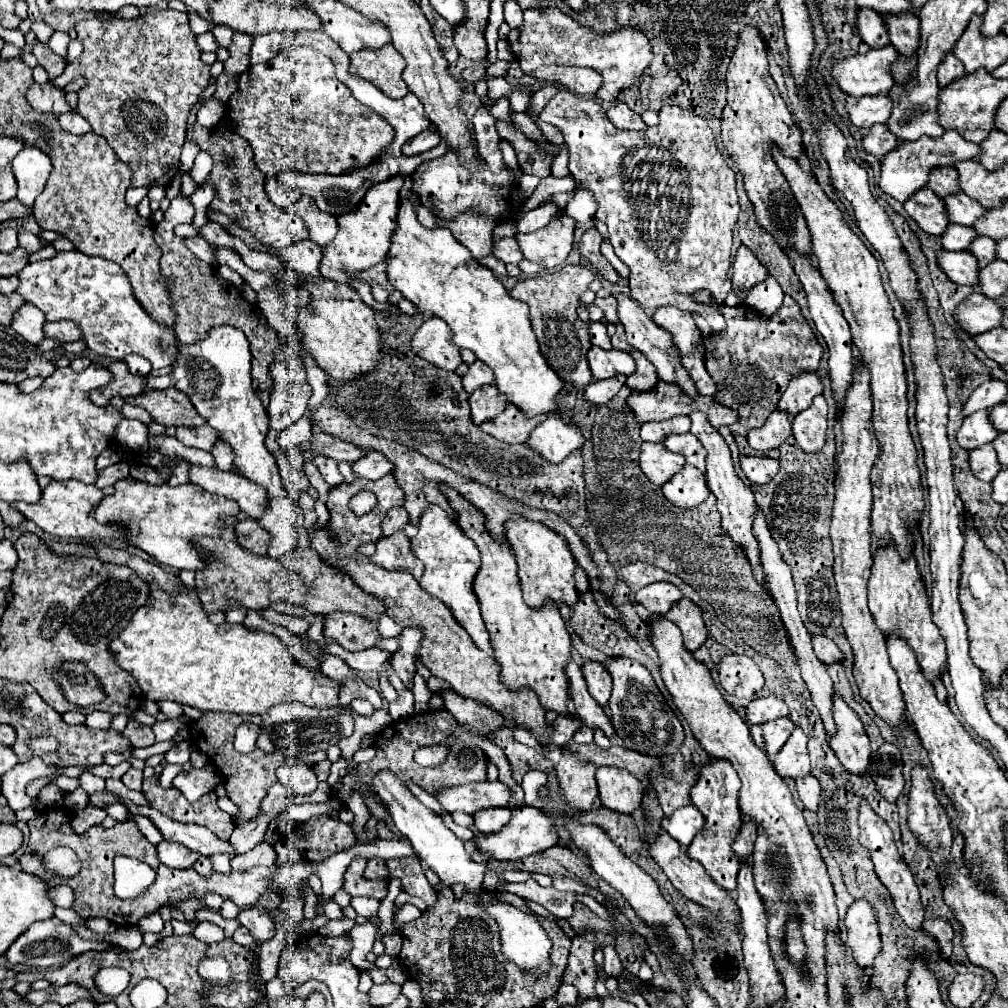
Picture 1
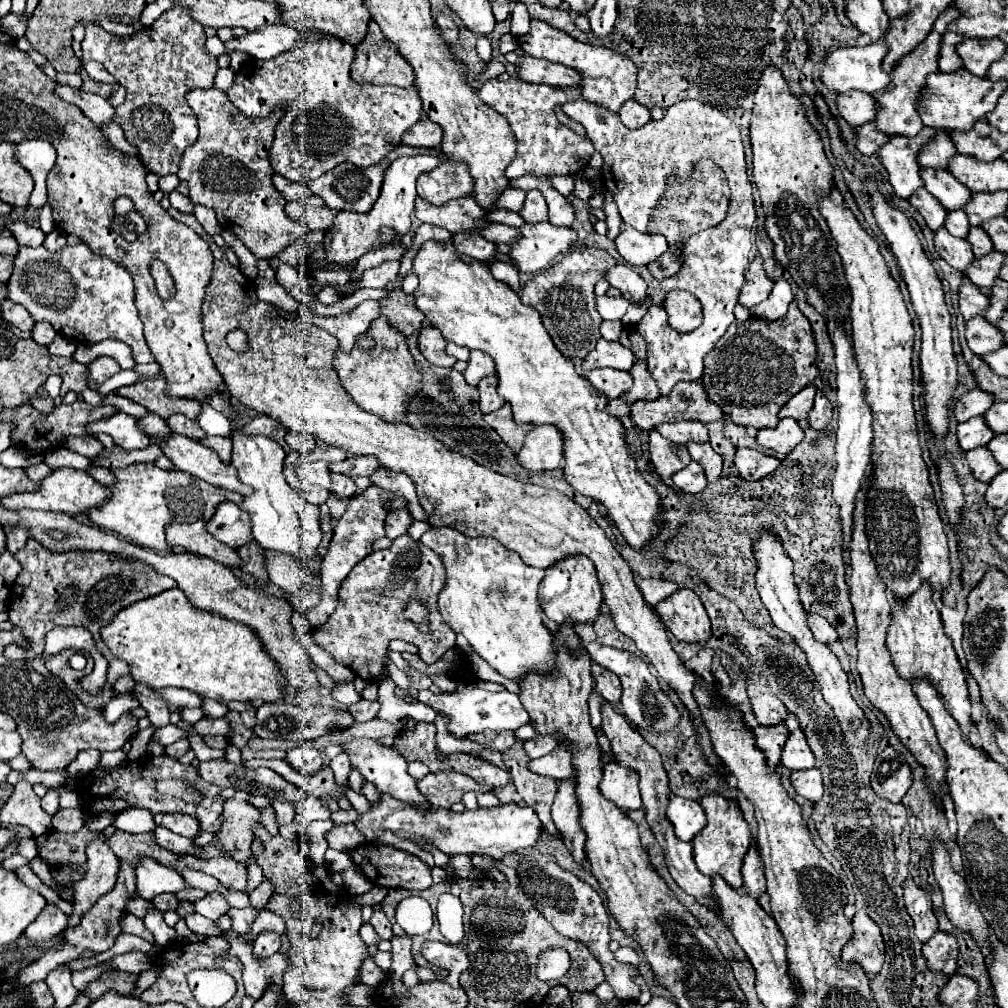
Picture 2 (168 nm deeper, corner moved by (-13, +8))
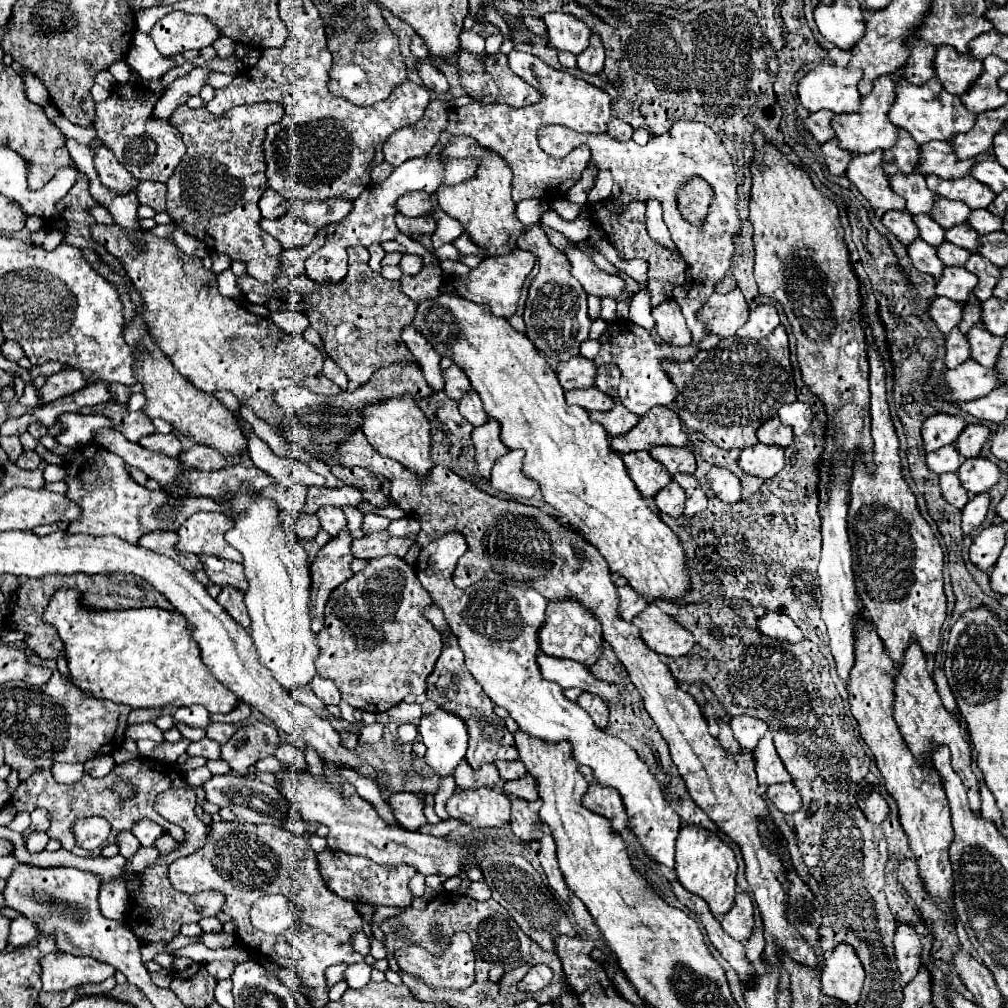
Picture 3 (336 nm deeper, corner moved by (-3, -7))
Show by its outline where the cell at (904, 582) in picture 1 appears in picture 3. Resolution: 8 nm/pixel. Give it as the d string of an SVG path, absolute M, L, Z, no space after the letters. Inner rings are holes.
M913 641L905 649L903 663L897 667L897 675L893 681L895 681L895 687L893 687L893 693L895 693L893 719L897 721L905 743L909 743L909 749L917 751L917 755L929 755L933 747L949 745L951 765L953 765L955 773L961 777L963 785L967 787L969 805L973 807L973 811L979 813L981 803L979 803L979 793L977 793L977 777L973 775L973 771L969 767L971 765L971 747L961 733L959 719L943 705L943 701L935 689L931 671L929 671L929 657L925 657L925 653L917 641Z

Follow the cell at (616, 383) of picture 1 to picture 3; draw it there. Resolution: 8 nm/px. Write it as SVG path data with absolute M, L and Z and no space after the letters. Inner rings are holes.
M597 387L591 389L573 389L565 393L569 405L579 405L587 411L609 411L615 407L615 399L611 395L605 395Z

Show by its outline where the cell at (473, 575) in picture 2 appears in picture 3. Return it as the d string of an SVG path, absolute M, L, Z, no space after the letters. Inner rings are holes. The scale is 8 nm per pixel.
M445 533L421 549L415 569L457 637L473 679L485 689L495 705L509 711L523 731L545 741L571 741L575 761L579 765L591 765L597 783L621 793L623 803L627 805L629 829L637 835L645 853L653 861L673 867L681 819L667 805L657 779L627 743L599 729L587 711L563 695L563 689L557 683L547 681L541 675L537 665L537 631L545 619L547 599L533 589L517 589L497 581L481 581L467 589L457 589L453 585L453 571L466 550L466 540L461 533Z

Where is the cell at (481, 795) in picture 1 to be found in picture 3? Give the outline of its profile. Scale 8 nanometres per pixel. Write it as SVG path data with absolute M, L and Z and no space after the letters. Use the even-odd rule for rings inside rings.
M409 791L395 793L395 795L389 797L389 805L391 805L393 813L395 813L395 819L401 825L405 825L405 827L409 827L413 831L417 831L421 825L427 825L427 817L423 813L425 795L409 793Z

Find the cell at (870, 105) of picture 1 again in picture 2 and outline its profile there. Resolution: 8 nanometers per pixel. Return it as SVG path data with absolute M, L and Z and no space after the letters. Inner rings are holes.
M851 90L851 92L837 94L837 110L839 116L847 120L847 124L861 126L865 122L871 122L879 108L867 92Z

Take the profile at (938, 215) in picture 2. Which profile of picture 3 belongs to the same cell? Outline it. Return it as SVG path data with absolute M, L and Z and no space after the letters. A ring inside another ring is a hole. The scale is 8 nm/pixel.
M887 211L881 217L883 225L891 229L891 233L897 235L897 239L905 245L913 243L919 237L917 225L913 221L913 215L909 215L909 211Z

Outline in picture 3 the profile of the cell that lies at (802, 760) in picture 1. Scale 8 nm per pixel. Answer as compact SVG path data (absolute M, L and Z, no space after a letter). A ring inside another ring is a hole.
M767 733L759 745L755 747L753 755L757 755L757 779L761 785L773 785L773 783L789 783L791 775L787 773L781 757L777 755L773 735Z

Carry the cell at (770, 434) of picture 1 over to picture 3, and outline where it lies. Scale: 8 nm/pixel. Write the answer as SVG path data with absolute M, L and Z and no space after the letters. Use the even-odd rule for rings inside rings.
M757 443L753 447L743 449L737 463L749 475L771 479L785 467L785 451L783 447L777 447L777 445Z

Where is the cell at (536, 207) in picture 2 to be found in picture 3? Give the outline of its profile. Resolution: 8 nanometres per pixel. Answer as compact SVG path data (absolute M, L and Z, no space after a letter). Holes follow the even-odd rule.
M529 225L517 239L517 247L535 253L539 261L539 273L529 287L529 295L525 301L525 335L533 341L533 345L547 355L551 361L567 361L579 355L579 347L585 339L589 339L591 319L587 313L587 295L583 287L571 275L571 263L565 253L557 251L545 231L539 225Z

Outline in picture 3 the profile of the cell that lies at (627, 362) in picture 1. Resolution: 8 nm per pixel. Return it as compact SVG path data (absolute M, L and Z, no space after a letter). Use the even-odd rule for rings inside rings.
M583 355L569 359L567 363L557 365L557 375L559 383L565 391L569 389L587 389L595 385L595 375L597 375L597 365L593 359L587 359Z

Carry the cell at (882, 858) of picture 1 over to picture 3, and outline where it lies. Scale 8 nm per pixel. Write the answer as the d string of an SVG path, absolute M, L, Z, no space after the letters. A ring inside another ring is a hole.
M899 923L895 933L895 957L901 971L901 985L907 985L921 967L921 941L913 923Z

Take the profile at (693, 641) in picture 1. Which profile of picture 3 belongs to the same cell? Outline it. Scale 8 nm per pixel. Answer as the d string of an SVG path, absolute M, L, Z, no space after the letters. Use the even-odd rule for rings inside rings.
M649 605L645 613L633 619L633 623L639 627L643 641L659 655L683 657L695 645L693 633L677 623L671 615L663 613L657 605Z

